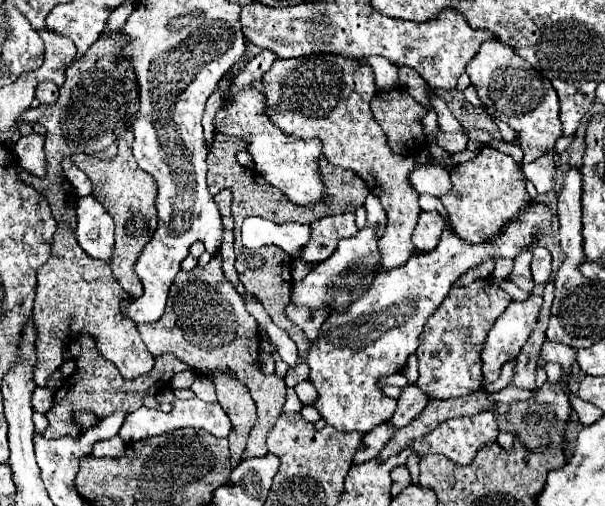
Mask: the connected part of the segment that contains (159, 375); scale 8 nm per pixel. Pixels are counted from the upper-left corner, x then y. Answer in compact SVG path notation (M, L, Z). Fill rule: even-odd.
M77 336L77 344L81 346L81 354L75 358L77 364L77 372L69 378L63 380L63 386L55 392L55 400L53 400L53 408L45 414L49 420L49 428L45 430L45 438L53 440L53 438L63 438L63 436L79 436L79 426L73 422L73 414L77 410L89 410L99 418L109 416L111 412L123 410L123 412L135 412L137 408L143 406L143 398L147 394L161 394L163 390L167 390L169 380L183 370L189 370L181 360L177 360L177 356L173 354L161 354L155 358L155 366L149 374L135 378L135 380L125 380L121 378L119 370L115 368L115 364L111 364L109 360L105 360L93 342L93 336Z

